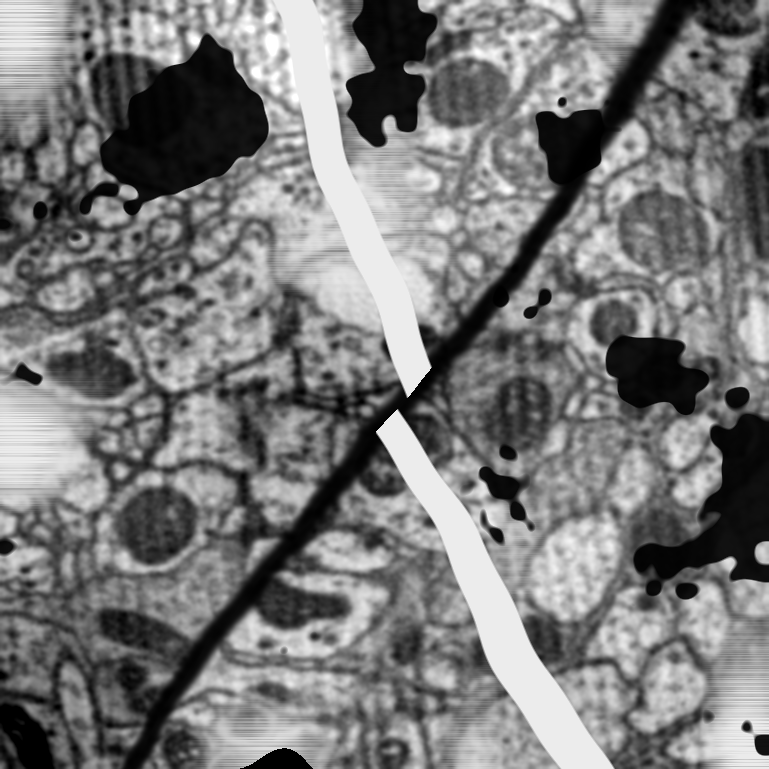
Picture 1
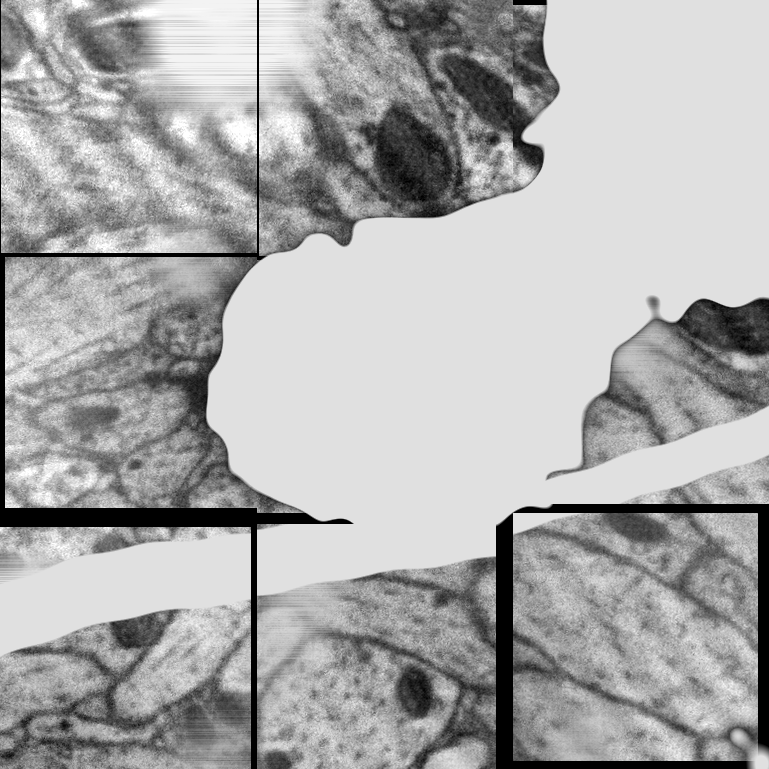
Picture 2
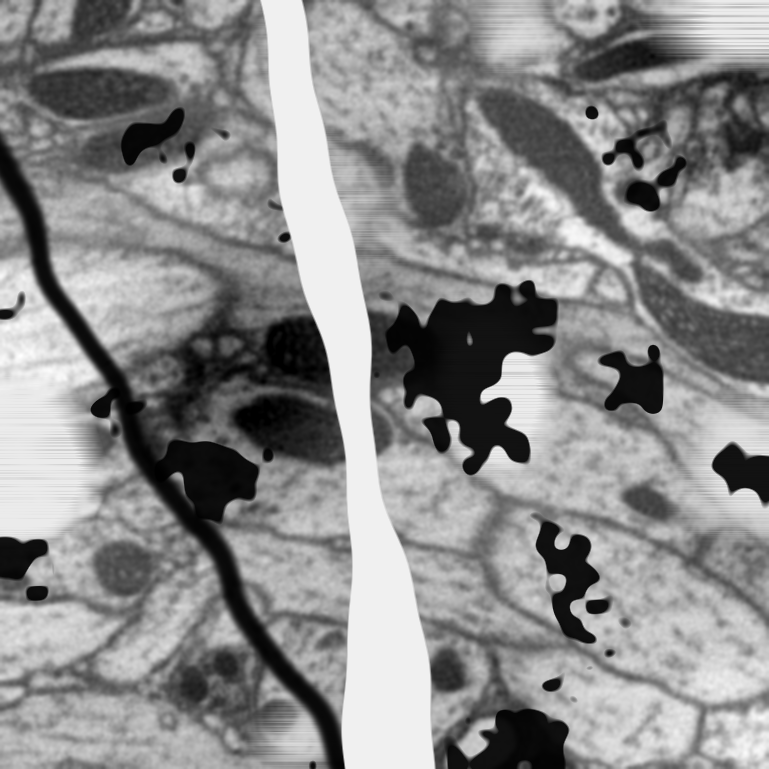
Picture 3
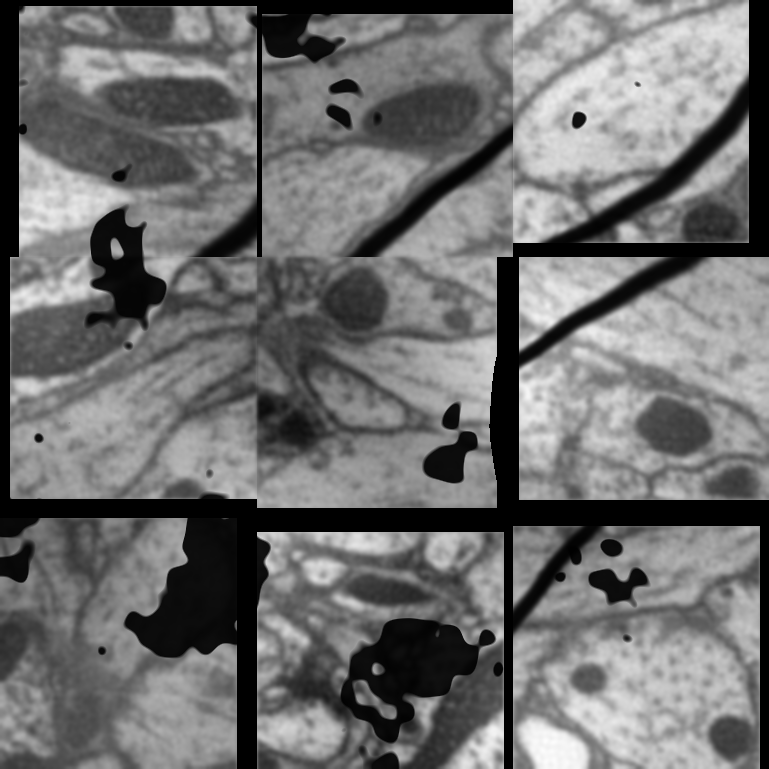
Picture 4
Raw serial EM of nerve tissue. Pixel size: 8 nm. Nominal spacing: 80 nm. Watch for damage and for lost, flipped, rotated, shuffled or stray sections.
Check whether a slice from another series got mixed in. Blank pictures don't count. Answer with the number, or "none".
1

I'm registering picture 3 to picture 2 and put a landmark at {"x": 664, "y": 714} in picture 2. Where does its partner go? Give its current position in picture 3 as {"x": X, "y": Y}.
{"x": 677, "y": 691}

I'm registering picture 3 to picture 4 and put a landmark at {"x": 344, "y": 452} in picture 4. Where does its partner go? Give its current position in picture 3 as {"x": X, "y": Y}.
{"x": 142, "y": 713}

